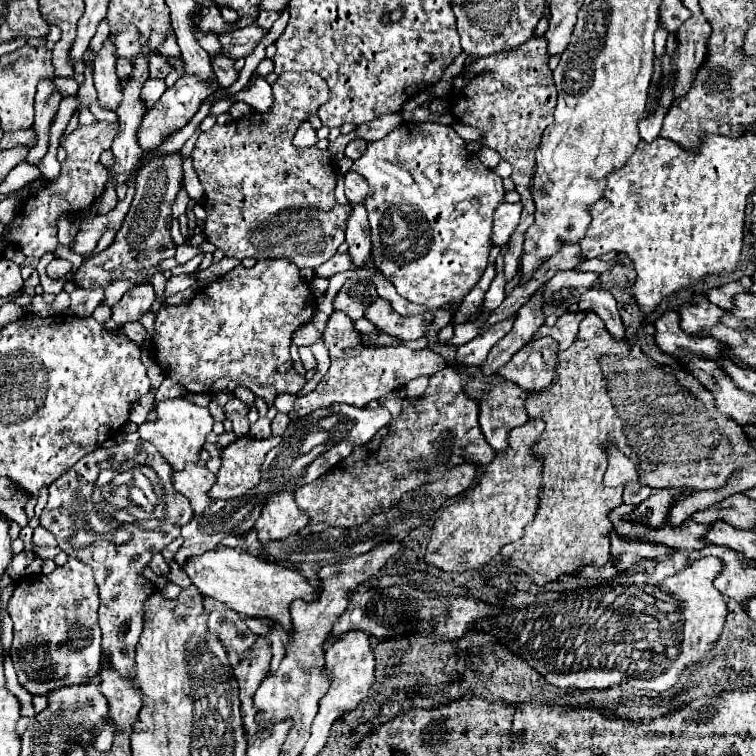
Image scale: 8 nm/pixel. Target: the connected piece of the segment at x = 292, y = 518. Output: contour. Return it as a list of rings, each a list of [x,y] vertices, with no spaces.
[[[292,493],[274,495],[268,501],[270,503],[266,503],[260,519],[254,525],[260,543],[284,541],[306,527],[308,517],[298,509]]]

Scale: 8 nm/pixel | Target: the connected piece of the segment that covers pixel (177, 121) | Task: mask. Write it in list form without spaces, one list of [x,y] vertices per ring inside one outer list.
[[[182,75],[182,77],[174,83],[174,87],[166,89],[164,95],[156,101],[156,105],[146,111],[146,115],[144,115],[144,119],[142,119],[142,127],[138,127],[138,145],[140,145],[142,149],[146,149],[146,151],[158,147],[158,145],[162,143],[162,139],[166,139],[166,137],[168,137],[170,133],[174,133],[176,129],[184,127],[184,125],[190,121],[190,117],[200,109],[202,101],[204,101],[210,93],[214,93],[214,91],[216,91],[216,89],[214,89],[214,81],[212,81],[212,83],[206,83],[206,81],[196,79],[196,77]]]

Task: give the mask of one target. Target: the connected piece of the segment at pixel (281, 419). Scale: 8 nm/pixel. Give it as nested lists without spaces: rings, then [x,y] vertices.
[[[277,413],[275,418],[271,421],[272,434],[282,436],[290,422],[291,418],[288,414]]]

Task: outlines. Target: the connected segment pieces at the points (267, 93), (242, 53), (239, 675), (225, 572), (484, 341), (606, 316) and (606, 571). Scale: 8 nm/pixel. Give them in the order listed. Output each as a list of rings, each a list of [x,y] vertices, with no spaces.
[[[256,77],[256,83],[248,83],[242,91],[234,93],[234,95],[226,95],[224,99],[228,101],[246,101],[252,109],[264,111],[264,107],[272,105],[272,89],[266,83],[264,77]]]
[[[248,25],[242,29],[230,31],[226,35],[220,35],[220,43],[222,43],[222,49],[228,57],[240,59],[240,57],[248,57],[266,33],[268,31],[258,25]]]
[[[258,635],[256,643],[252,645],[252,649],[248,651],[246,659],[242,659],[236,667],[234,667],[234,677],[238,681],[240,687],[240,701],[242,701],[242,713],[244,713],[244,729],[248,737],[254,737],[258,727],[256,727],[256,709],[252,705],[252,695],[258,689],[260,681],[268,675],[270,669],[270,659],[272,659],[272,651],[270,651],[270,641],[266,635]]]
[[[230,547],[210,549],[202,555],[186,559],[182,571],[190,577],[192,585],[198,587],[200,593],[204,593],[206,597],[222,601],[242,617],[264,617],[278,621],[286,631],[290,629],[288,603],[292,603],[296,597],[304,601],[312,601],[318,597],[318,589],[310,587],[300,573],[284,569],[274,561],[266,561],[264,557],[250,555],[242,549],[230,549]]]
[[[514,315],[500,321],[498,325],[490,327],[490,329],[486,329],[486,333],[476,335],[472,341],[460,345],[456,361],[464,363],[464,365],[482,365],[488,357],[488,351],[512,329],[512,323],[514,323]]]
[[[596,287],[592,291],[586,291],[578,302],[570,305],[568,312],[577,313],[584,311],[584,309],[592,309],[592,307],[594,307],[594,313],[606,323],[606,329],[610,331],[610,335],[614,339],[622,341],[624,339],[624,325],[622,325],[616,301],[608,291],[596,289]]]
[[[612,531],[608,537],[612,543],[612,553],[610,553],[608,562],[599,569],[601,579],[612,579],[614,575],[618,575],[626,569],[634,569],[648,559],[656,559],[656,557],[674,553],[672,547],[650,543],[644,539],[626,539],[626,537],[618,535],[616,531]]]

